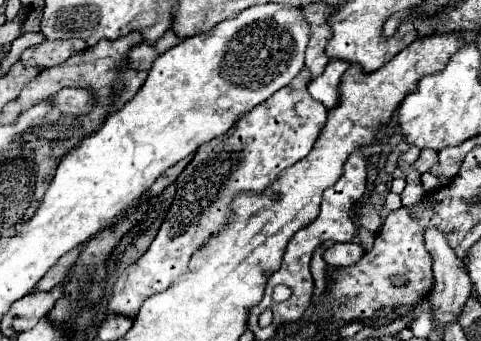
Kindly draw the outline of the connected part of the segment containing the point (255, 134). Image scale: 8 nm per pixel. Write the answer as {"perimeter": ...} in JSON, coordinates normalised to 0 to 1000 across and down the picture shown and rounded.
{"perimeter":[[[628,205],[595,258],[565,276],[565,287],[557,287],[557,299],[545,299],[541,311],[532,311],[532,323],[520,323],[507,346],[499,346],[499,358],[491,358],[491,370],[482,370],[482,381],[474,381],[474,393],[462,393],[449,411],[441,405],[412,434],[399,475],[378,499],[378,510],[366,528],[362,592],[345,628],[324,698],[316,704],[312,727],[274,780],[266,780],[254,798],[254,809],[241,821],[233,868],[225,880],[225,921],[245,921],[258,933],[266,927],[270,938],[283,938],[283,921],[287,921],[295,886],[304,874],[312,874],[316,862],[337,856],[349,839],[358,839],[358,827],[366,815],[374,815],[374,804],[387,804],[399,745],[407,733],[416,733],[416,721],[428,721],[432,698],[441,698],[441,686],[453,686],[453,674],[462,674],[474,657],[474,639],[482,639],[478,598],[499,563],[532,563],[532,569],[549,563],[578,522],[578,510],[586,499],[603,493],[607,481],[624,475],[632,457],[644,452],[657,405],[665,399],[665,387],[678,364],[678,317],[665,299],[644,287],[644,276],[636,264],[640,240],[644,240],[644,211]]]}

